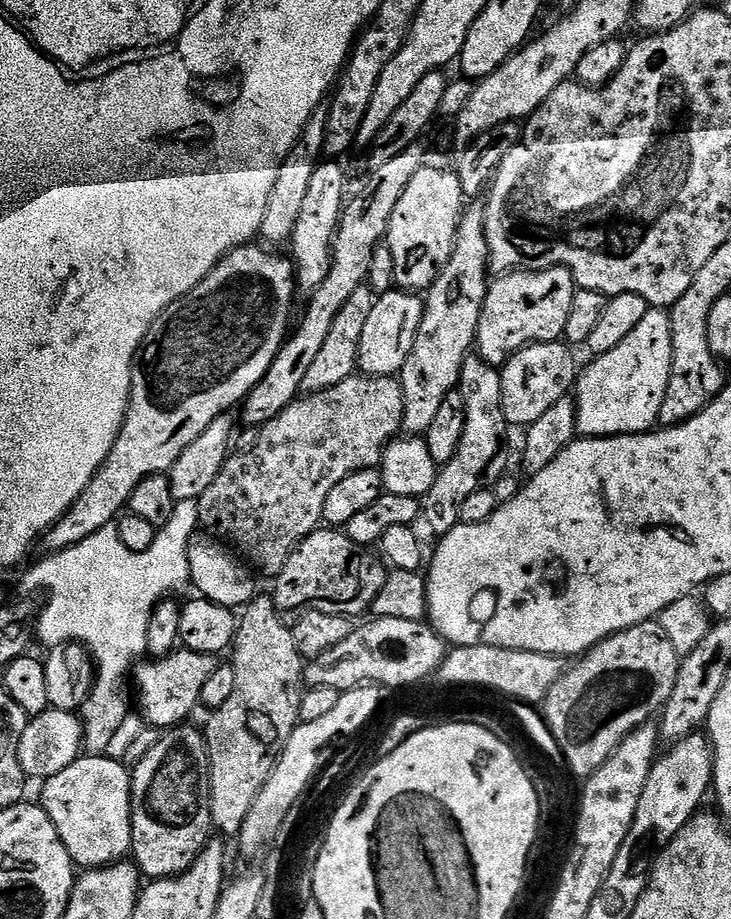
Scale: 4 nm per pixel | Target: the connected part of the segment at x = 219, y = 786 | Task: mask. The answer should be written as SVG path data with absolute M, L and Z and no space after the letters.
M257 594L252 597L249 604L244 605L238 616L236 638L234 647L230 652L230 663L234 670L234 690L230 693L230 698L226 698L226 702L222 702L222 706L215 709L215 711L209 715L212 717L208 720L208 728L205 727L203 729L204 741L208 743L208 806L209 812L212 815L212 827L217 833L225 832L225 834L220 833L225 837L239 837L242 826L246 822L246 814L250 814L250 806L254 806L254 802L258 798L262 786L270 778L272 768L276 765L276 759L278 759L280 752L286 746L290 734L296 729L297 724L300 723L300 703L306 691L306 685L304 683L306 661L303 656L298 654L298 646L294 646L294 634L292 633L291 627L289 627L287 623L283 624L280 620L283 620L281 613L277 612L276 601L271 595L263 596L263 594Z

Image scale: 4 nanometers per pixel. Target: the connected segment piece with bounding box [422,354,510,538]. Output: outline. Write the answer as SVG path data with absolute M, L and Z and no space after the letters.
M479 354L468 355L466 362L462 362L458 391L466 402L466 430L462 430L462 442L458 442L458 450L454 450L454 458L450 458L450 462L439 465L434 486L430 486L428 493L422 497L423 523L428 523L429 530L436 538L445 536L447 532L456 528L460 523L462 502L466 502L466 498L474 494L474 490L485 487L484 475L487 474L488 467L499 458L500 451L504 448L504 435L510 431L508 419L502 410L502 382L497 365L488 364Z

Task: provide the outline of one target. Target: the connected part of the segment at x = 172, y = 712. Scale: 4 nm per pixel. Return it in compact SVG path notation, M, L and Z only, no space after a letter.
M173 650L166 656L148 658L137 663L134 680L136 676L136 692L140 695L140 708L145 718L159 730L171 730L183 725L187 721L184 719L198 708L202 686L206 686L206 678L214 674L217 666L216 656L187 650Z

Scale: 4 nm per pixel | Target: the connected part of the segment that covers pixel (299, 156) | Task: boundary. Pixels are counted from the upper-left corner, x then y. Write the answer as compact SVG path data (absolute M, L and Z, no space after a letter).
M321 106L313 112L308 125L304 127L304 133L298 138L298 142L290 150L290 154L286 154L286 158L281 160L274 178L274 186L270 198L266 202L266 214L262 214L262 222L260 223L259 235L265 236L269 240L267 243L272 246L280 246L276 244L287 245L292 238L292 231L298 222L298 213L302 210L302 202L306 199L306 193L310 187L310 182L314 178L314 170L321 163L324 153L324 139L326 138L326 130L328 129L328 109Z

